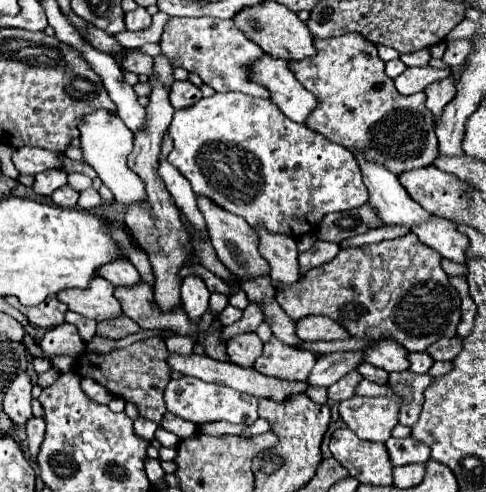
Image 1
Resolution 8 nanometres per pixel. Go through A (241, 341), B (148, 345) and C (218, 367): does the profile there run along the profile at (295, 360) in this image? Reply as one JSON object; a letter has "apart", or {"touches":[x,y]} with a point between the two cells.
{"A":{"touches":[259,356]},"B":"apart","C":{"touches":[278,378]}}

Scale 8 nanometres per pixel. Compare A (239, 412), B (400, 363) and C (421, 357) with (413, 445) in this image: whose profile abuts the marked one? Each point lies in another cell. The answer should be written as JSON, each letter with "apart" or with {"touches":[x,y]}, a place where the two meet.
{"A":"apart","B":"apart","C":"apart"}

